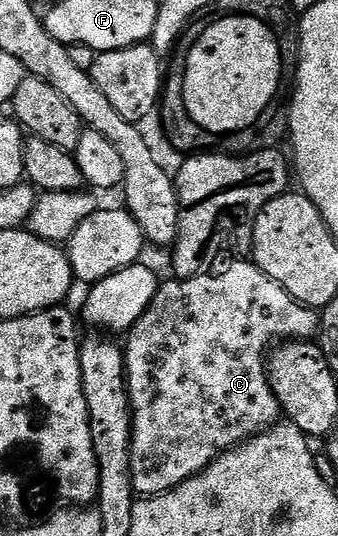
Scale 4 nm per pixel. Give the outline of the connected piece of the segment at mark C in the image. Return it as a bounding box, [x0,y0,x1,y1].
[123,257,320,496]

